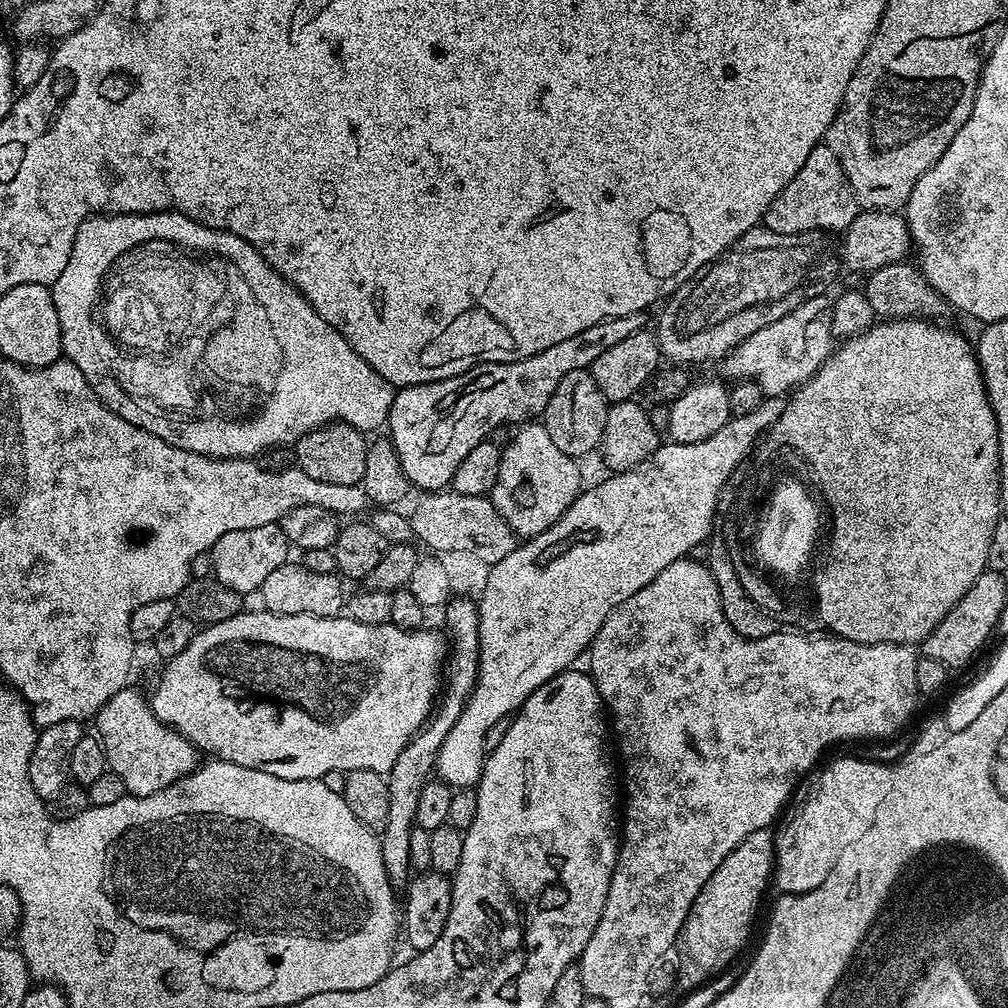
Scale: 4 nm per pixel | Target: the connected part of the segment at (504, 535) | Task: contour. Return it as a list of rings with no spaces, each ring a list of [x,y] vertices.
[[[441,490],[419,498],[416,509],[410,512],[412,534],[433,553],[462,550],[491,566],[502,562],[506,554],[518,547],[516,529],[506,523],[502,514],[498,514],[488,496],[463,496],[451,490]]]

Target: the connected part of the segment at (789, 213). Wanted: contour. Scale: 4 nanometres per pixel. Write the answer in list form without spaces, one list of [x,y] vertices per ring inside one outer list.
[[[821,142],[810,150],[806,162],[802,162],[802,170],[790,178],[790,182],[770,202],[762,224],[774,230],[774,234],[802,234],[803,232],[843,233],[854,222],[858,213],[858,201],[846,174],[842,170],[842,162],[838,162],[838,154],[830,150],[827,142]]]

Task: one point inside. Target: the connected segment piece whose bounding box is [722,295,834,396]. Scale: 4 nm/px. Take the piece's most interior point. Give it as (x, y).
(782, 356)

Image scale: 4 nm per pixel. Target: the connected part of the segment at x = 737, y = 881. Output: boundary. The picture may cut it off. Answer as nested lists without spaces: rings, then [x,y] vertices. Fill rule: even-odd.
[[[771,829],[754,831],[732,851],[707,880],[691,904],[678,942],[676,984],[681,993],[692,992],[737,959],[750,932],[760,898],[775,869],[775,835]]]

